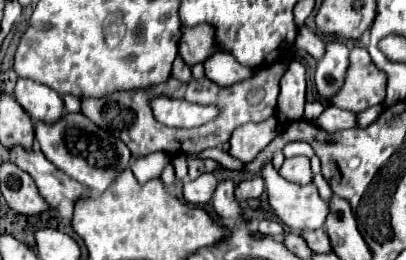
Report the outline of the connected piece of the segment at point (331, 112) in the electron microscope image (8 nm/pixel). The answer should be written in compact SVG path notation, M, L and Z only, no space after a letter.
M330 106L318 118L308 120L308 122L310 124L318 124L318 126L322 126L328 132L334 132L334 130L340 130L340 128L352 128L352 126L356 126L356 114L350 112L350 110L348 112L340 110L338 106Z

